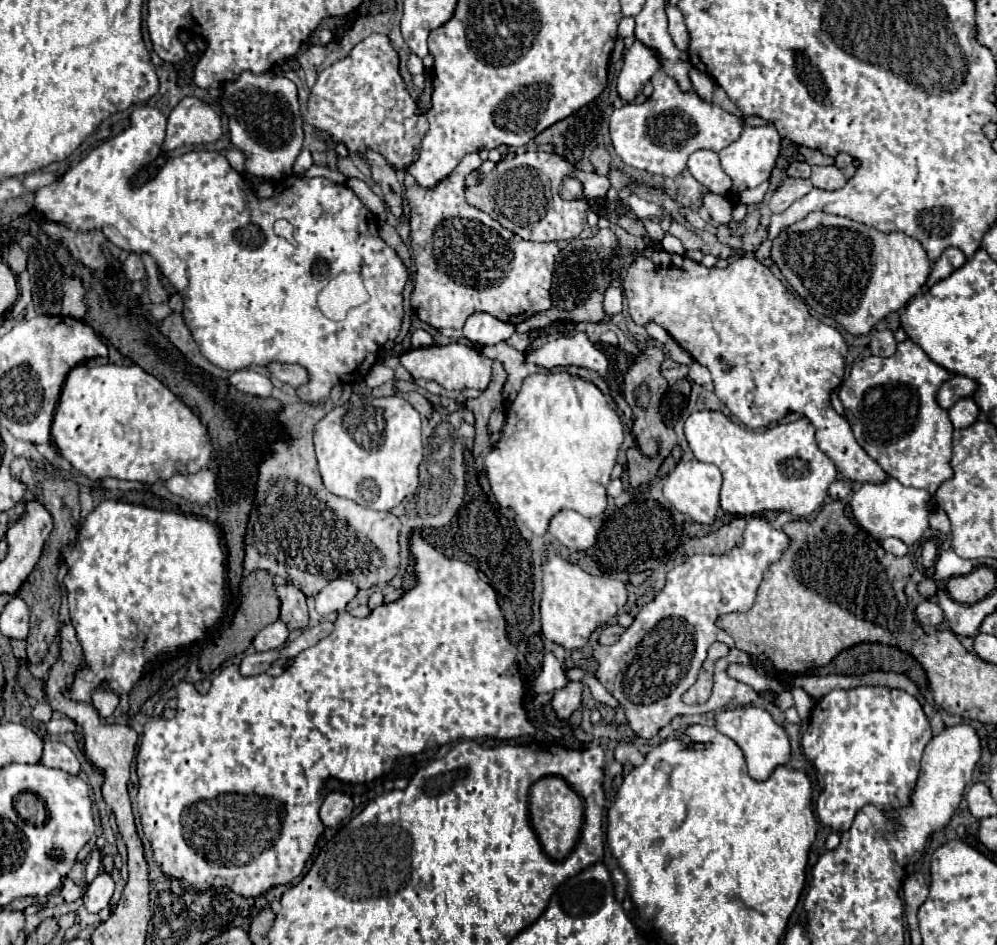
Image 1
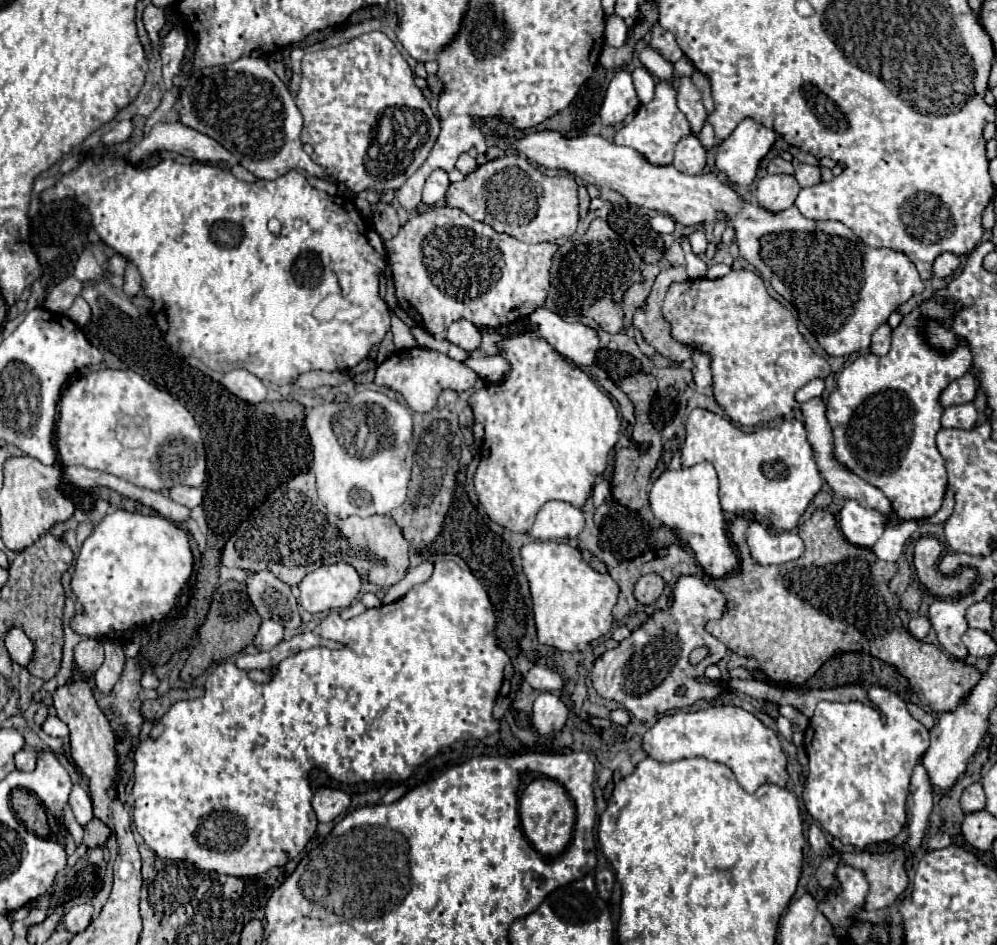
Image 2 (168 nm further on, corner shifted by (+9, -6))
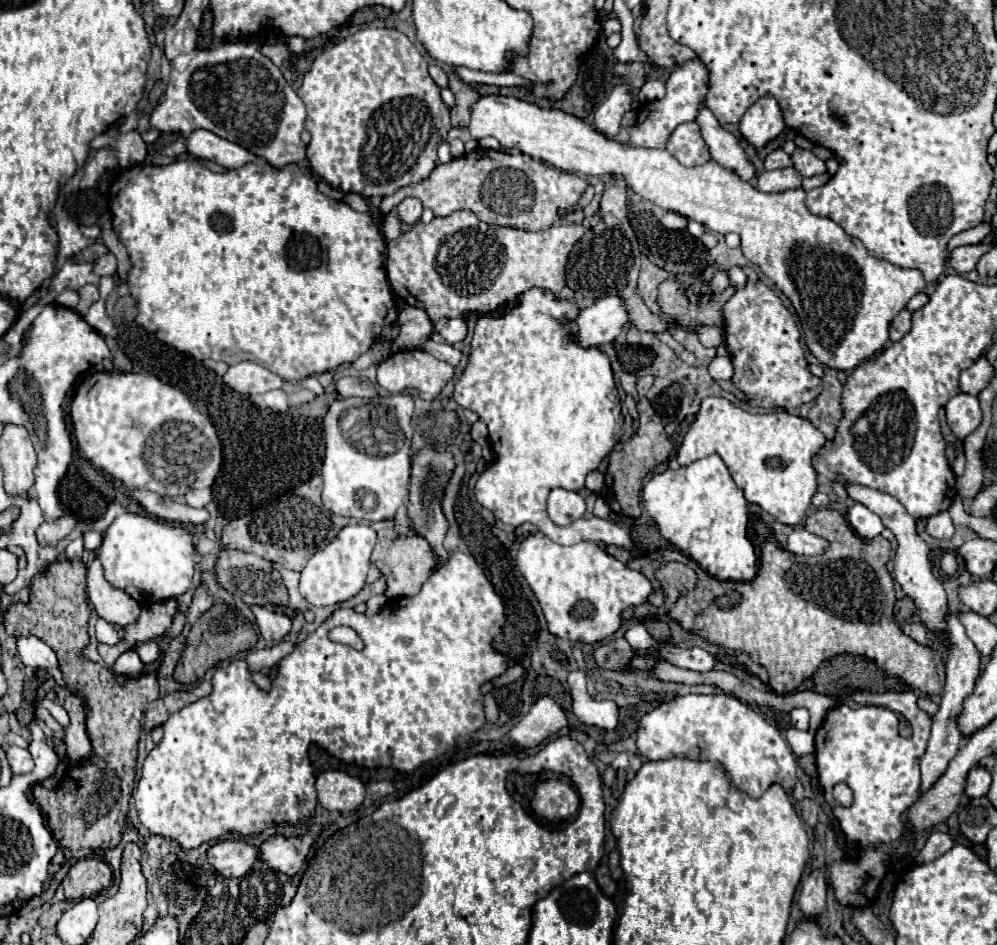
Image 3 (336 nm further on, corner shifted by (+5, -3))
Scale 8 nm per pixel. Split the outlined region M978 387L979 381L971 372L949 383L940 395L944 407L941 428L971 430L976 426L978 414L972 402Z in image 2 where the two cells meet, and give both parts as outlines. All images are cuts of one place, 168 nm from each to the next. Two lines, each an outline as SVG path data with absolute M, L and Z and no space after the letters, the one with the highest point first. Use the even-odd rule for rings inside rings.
M971 372L965 373L963 377L949 383L948 387L940 395L940 403L945 408L973 402L978 387L977 377Z
M970 402L945 407L941 418L941 428L973 429L976 426L978 417L974 406Z

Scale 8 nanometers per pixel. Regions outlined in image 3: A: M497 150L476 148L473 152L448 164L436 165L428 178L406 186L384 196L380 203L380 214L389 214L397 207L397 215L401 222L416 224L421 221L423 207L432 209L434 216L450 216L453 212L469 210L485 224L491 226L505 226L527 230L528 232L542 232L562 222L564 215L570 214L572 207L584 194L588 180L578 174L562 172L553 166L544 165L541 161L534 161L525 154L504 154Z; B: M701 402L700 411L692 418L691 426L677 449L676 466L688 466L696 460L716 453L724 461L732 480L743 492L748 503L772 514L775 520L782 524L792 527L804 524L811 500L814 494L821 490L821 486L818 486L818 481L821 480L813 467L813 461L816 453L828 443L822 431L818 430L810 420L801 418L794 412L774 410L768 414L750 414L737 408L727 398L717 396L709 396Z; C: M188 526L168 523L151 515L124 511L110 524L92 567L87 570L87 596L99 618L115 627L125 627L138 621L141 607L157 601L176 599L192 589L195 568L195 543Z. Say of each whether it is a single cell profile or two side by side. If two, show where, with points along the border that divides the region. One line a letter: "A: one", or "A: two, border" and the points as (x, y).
A: two, border (397, 207), (397, 204), (404, 197), (410, 195), (415, 196), (420, 201), (422, 207)
B: one
C: two, border (97, 558), (103, 577), (114, 587), (125, 591), (141, 606)

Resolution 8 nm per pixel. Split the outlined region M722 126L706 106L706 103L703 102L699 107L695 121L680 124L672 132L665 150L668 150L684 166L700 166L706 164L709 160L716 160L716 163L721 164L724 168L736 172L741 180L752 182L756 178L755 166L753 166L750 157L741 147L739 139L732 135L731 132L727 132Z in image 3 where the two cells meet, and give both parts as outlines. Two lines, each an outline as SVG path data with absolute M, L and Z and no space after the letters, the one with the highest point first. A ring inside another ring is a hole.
M705 102L701 103L695 121L700 127L702 139L708 146L711 160L716 160L716 163L724 168L736 172L741 180L752 182L756 173L750 157L741 147L739 139L720 125Z
M696 121L677 126L669 136L665 150L668 150L680 164L688 167L700 166L711 160L708 146L700 135L700 127Z

